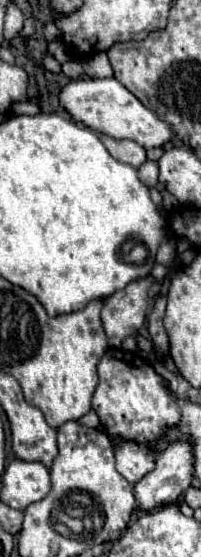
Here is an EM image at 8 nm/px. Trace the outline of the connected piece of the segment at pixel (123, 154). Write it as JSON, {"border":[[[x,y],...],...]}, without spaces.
{"border":[[[99,134],[99,138],[101,138],[101,142],[105,144],[105,148],[109,150],[109,154],[111,154],[115,160],[119,160],[119,162],[125,162],[125,164],[131,164],[131,166],[139,168],[139,166],[147,160],[145,148],[139,146],[139,144],[133,142],[133,140],[113,140],[113,138],[105,136],[105,134],[103,134],[103,136]]]}

